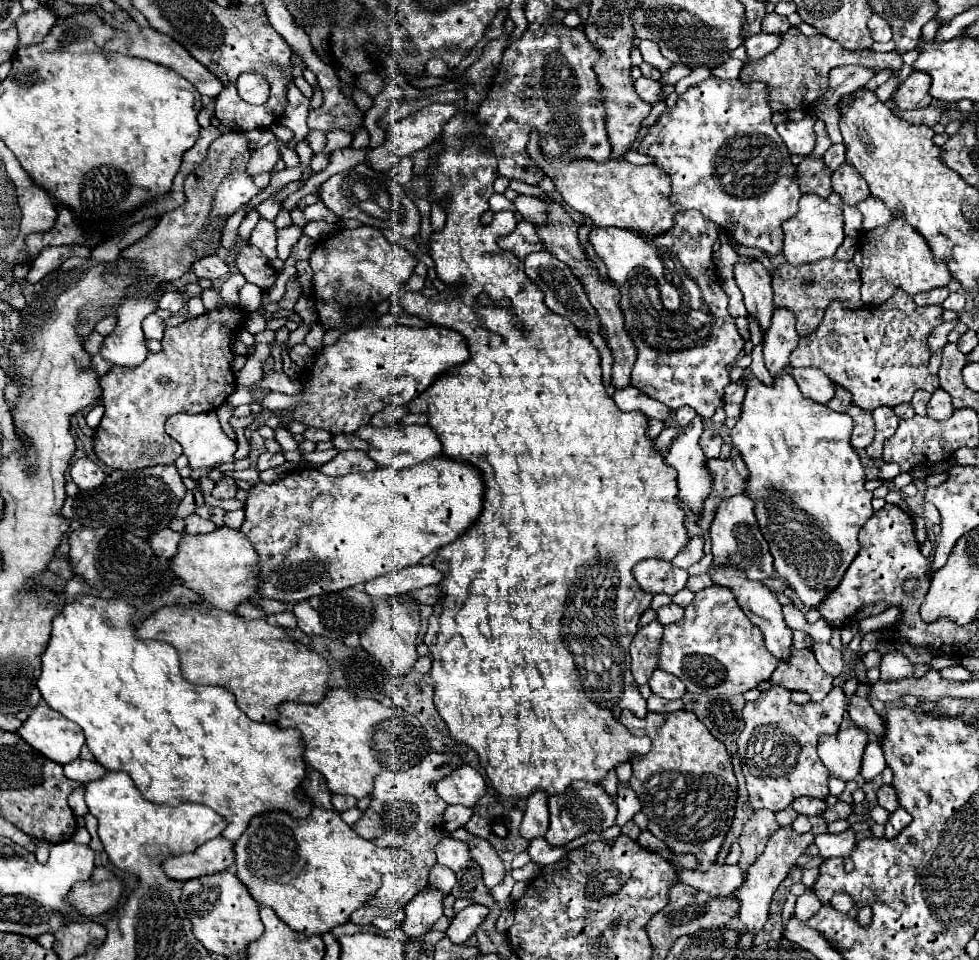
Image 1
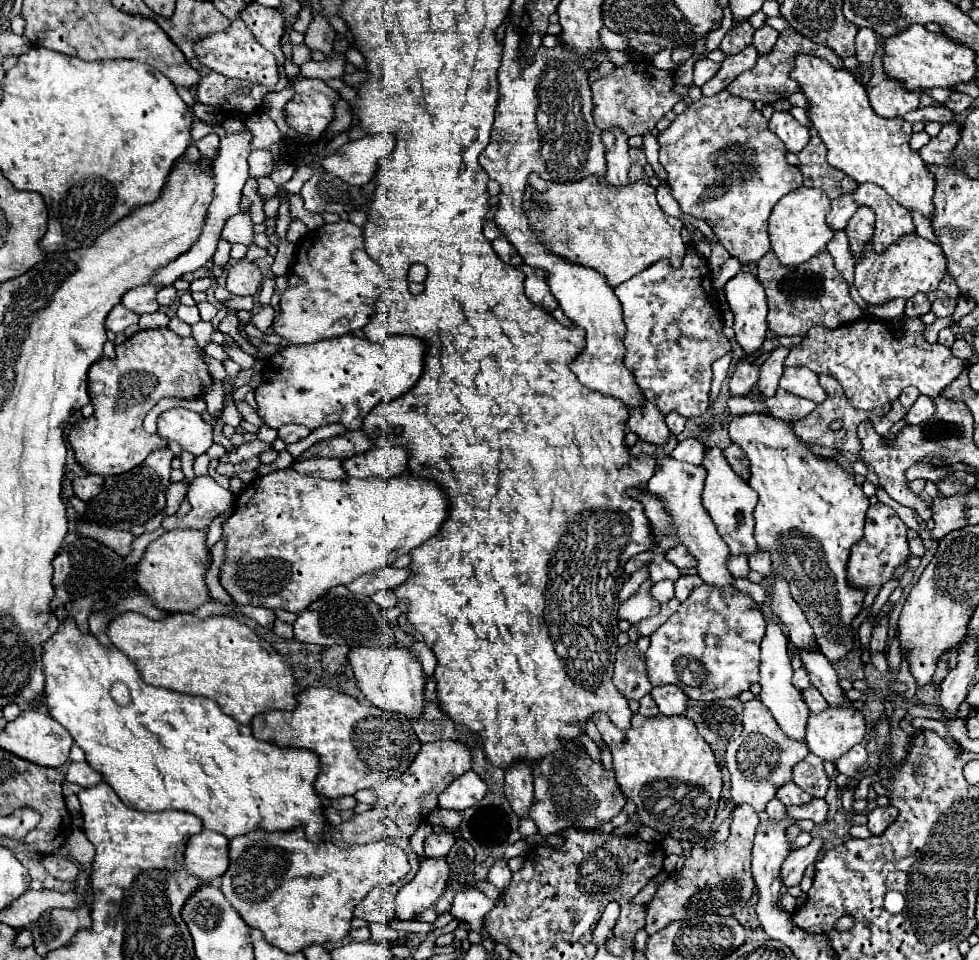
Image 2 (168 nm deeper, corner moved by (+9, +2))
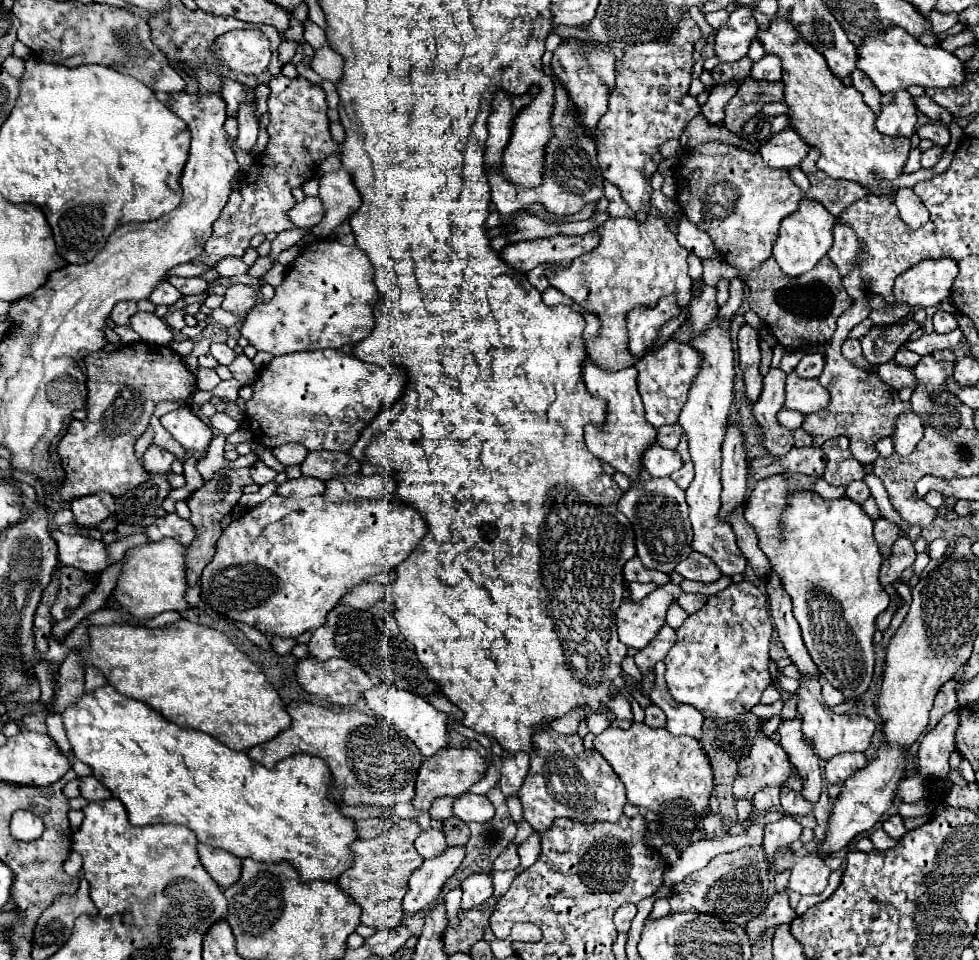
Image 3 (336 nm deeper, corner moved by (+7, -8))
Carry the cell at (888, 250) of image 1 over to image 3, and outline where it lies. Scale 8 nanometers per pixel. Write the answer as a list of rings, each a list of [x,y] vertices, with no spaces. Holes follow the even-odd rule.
[[[950,258],[922,260],[922,262],[918,262],[916,266],[908,268],[906,272],[902,272],[902,274],[894,280],[894,288],[892,288],[892,294],[894,294],[894,298],[896,298],[894,304],[888,304],[880,294],[868,294],[868,292],[866,292],[866,298],[868,298],[870,308],[874,308],[874,310],[890,308],[890,306],[902,306],[902,304],[908,304],[908,306],[912,306],[912,308],[936,306],[936,304],[940,304],[942,300],[946,300],[946,298],[950,296],[952,280],[956,278],[956,274],[958,274],[958,266],[956,266],[956,262],[950,260]]]

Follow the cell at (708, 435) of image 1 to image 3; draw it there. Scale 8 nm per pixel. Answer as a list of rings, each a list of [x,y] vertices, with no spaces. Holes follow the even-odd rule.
[[[684,462],[684,466],[680,470],[676,470],[670,478],[678,484],[680,490],[686,490],[688,484],[692,482],[692,478],[694,478],[694,466],[692,466],[692,462]]]

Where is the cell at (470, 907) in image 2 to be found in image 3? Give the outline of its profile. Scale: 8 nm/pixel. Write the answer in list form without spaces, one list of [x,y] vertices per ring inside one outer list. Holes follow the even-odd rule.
[[[474,874],[462,882],[462,890],[464,890],[462,910],[468,912],[474,906],[480,906],[482,902],[486,902],[492,896],[494,888],[492,888],[492,880],[488,874]]]

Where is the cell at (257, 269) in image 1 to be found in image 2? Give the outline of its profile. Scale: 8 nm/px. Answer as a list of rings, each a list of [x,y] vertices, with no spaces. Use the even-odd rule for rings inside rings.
[[[238,260],[228,270],[226,290],[234,296],[254,296],[262,286],[262,272],[250,260]]]

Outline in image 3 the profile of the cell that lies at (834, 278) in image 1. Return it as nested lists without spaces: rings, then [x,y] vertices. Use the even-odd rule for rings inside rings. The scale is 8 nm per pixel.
[[[824,256],[816,268],[810,272],[790,278],[786,276],[774,258],[768,258],[760,270],[754,270],[744,278],[750,288],[750,308],[766,322],[778,342],[786,348],[802,348],[806,344],[824,344],[832,338],[836,330],[836,320],[840,312],[850,306],[846,290],[840,286],[840,274],[834,262]]]

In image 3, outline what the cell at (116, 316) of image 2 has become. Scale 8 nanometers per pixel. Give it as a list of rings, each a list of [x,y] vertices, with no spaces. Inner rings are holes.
[[[118,302],[110,314],[116,326],[130,326],[130,318],[138,312],[136,302]]]

